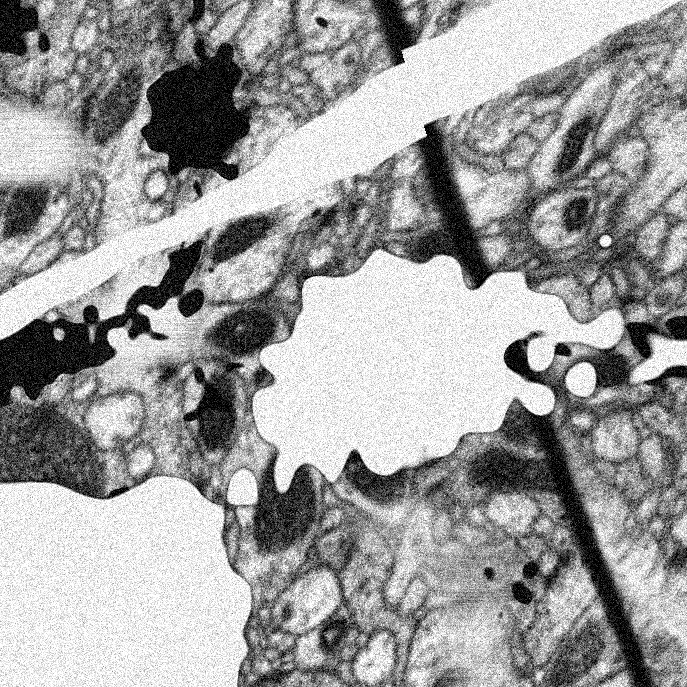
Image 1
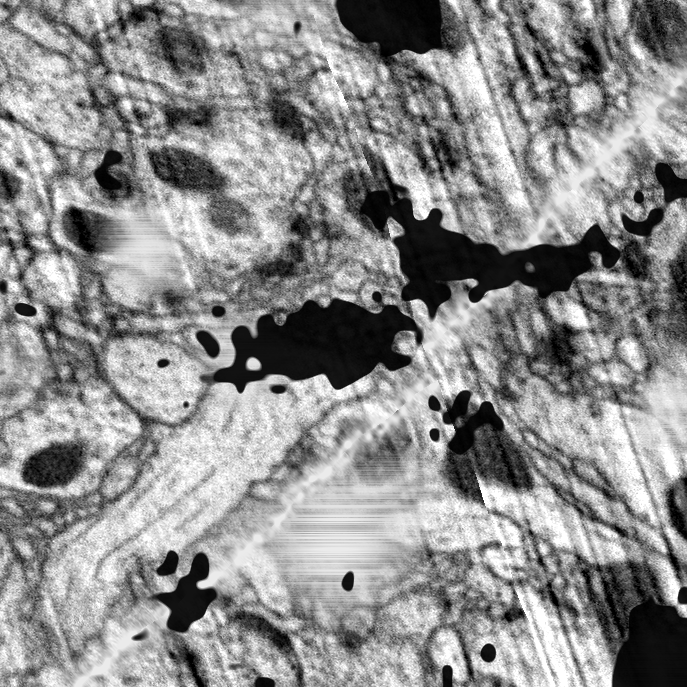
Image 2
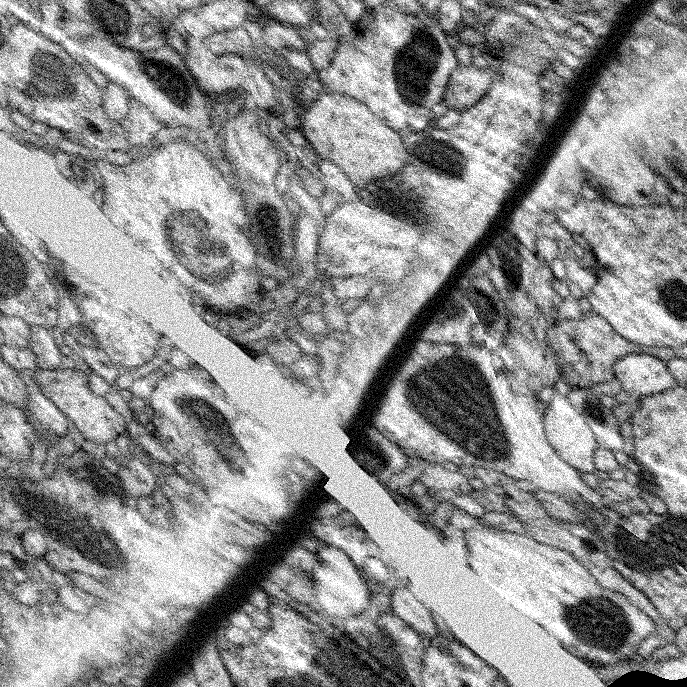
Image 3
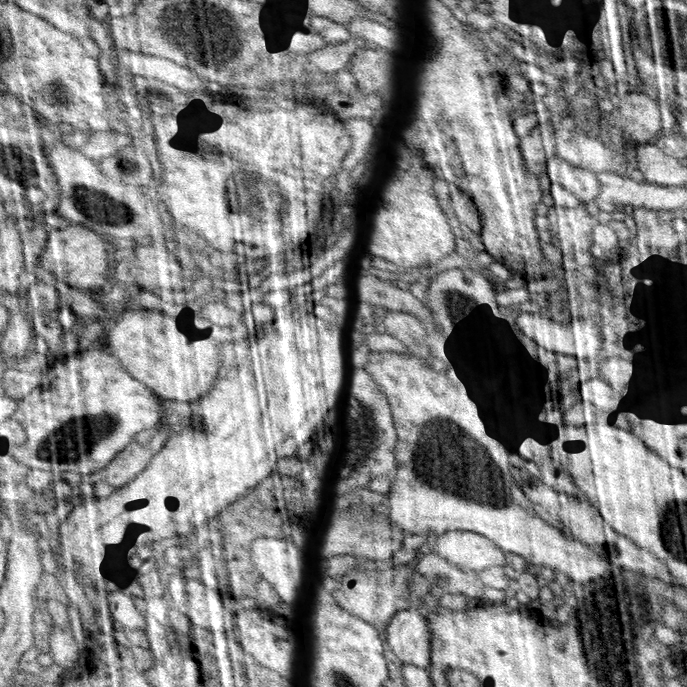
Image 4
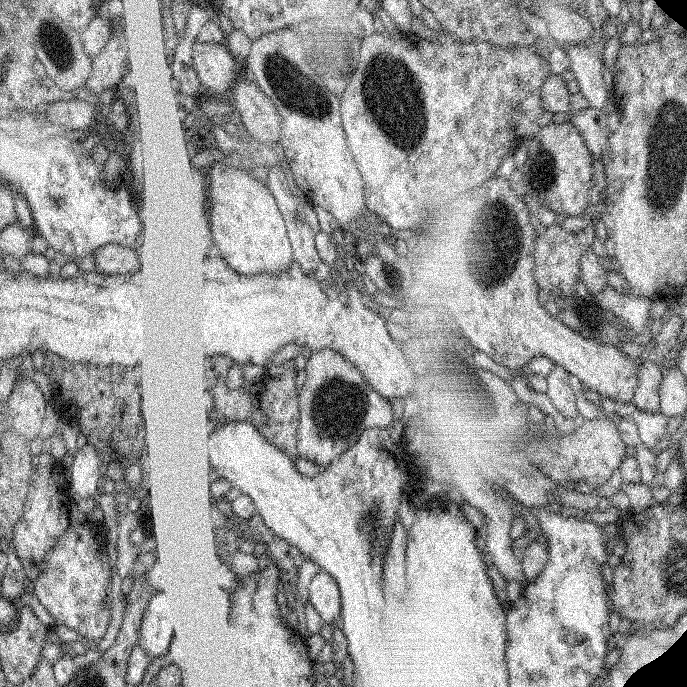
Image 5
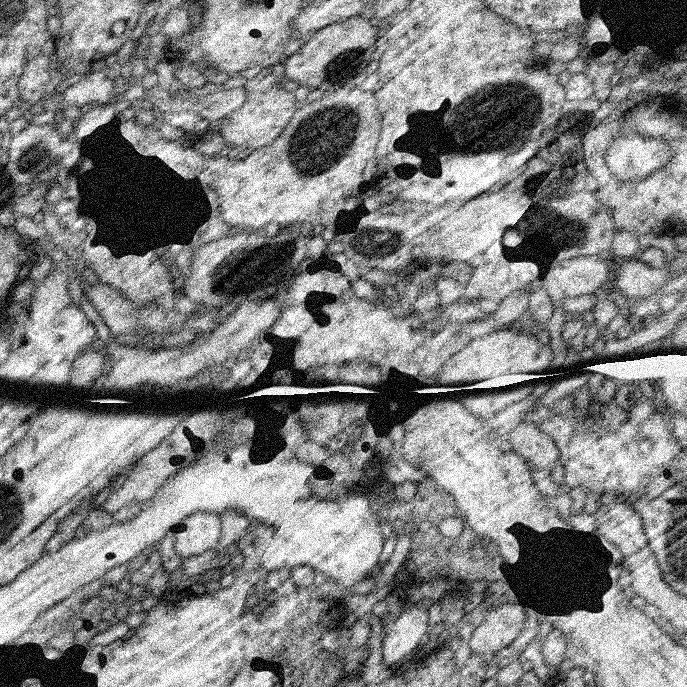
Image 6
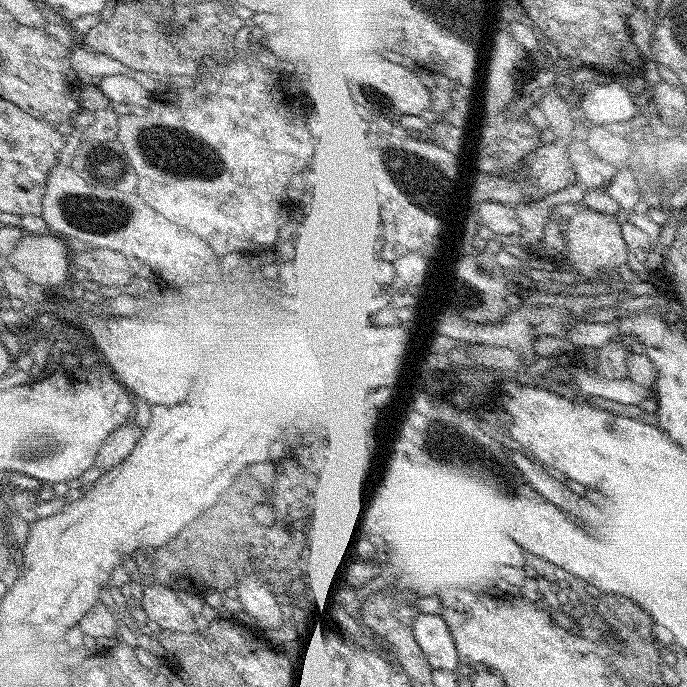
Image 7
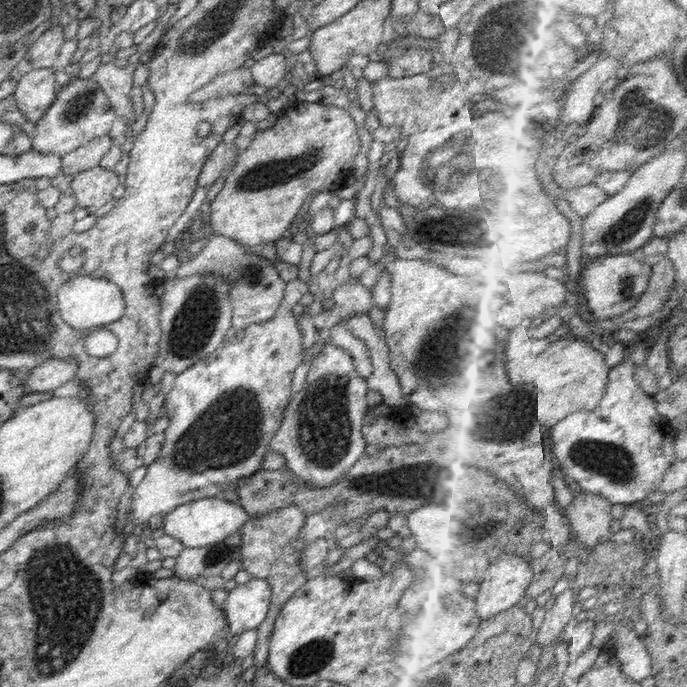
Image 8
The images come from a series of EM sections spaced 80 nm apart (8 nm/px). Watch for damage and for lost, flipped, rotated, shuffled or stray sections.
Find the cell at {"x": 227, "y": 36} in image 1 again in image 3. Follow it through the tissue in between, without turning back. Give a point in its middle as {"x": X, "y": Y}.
{"x": 48, "y": 414}

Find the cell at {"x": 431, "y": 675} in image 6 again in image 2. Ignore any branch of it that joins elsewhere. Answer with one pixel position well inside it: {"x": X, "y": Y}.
{"x": 267, "y": 652}

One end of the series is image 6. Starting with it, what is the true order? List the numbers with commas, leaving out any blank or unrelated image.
6, 5, 7, 2, 4, 3, 8, 1

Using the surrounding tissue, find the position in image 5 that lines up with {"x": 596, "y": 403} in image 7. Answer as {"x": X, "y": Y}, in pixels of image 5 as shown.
{"x": 484, "y": 559}

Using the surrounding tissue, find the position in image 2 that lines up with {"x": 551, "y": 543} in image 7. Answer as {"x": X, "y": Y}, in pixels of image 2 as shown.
{"x": 550, "y": 525}

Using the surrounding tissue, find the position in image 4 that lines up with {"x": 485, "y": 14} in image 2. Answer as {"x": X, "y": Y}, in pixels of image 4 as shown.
{"x": 454, "y": 17}

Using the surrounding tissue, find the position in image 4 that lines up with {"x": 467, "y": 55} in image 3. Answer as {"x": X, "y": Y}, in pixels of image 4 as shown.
{"x": 83, "y": 484}

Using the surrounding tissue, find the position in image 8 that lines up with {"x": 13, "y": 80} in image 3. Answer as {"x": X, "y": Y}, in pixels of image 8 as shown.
{"x": 646, "y": 86}

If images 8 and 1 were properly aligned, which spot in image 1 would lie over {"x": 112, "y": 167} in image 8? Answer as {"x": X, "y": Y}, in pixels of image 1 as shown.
{"x": 77, "y": 251}

